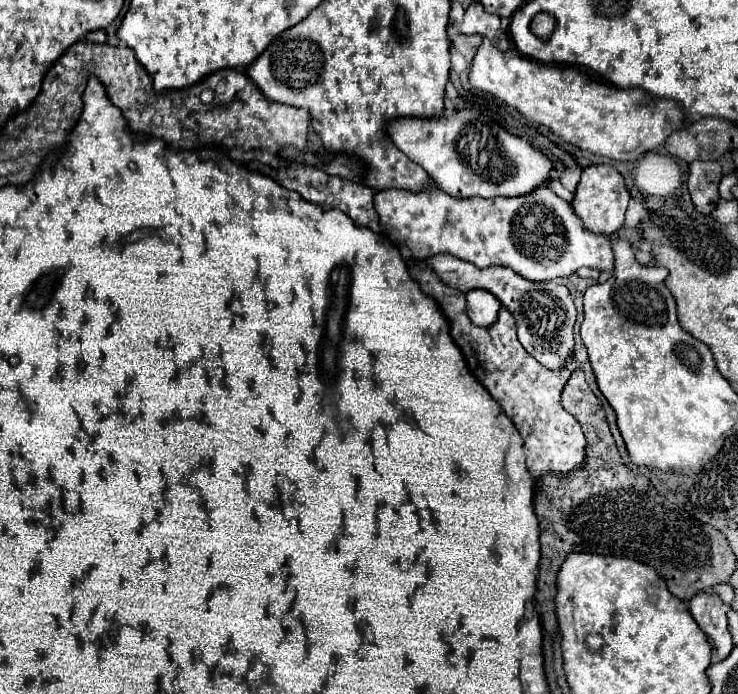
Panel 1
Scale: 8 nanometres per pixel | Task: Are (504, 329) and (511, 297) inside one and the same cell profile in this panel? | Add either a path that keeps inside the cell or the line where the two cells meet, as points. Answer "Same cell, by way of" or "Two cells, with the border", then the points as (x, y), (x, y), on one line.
Two cells, with the border (502, 309), (509, 311), (510, 315), (513, 315), (521, 346), (543, 368), (550, 371), (560, 371), (560, 369), (566, 369), (567, 360), (573, 358)

